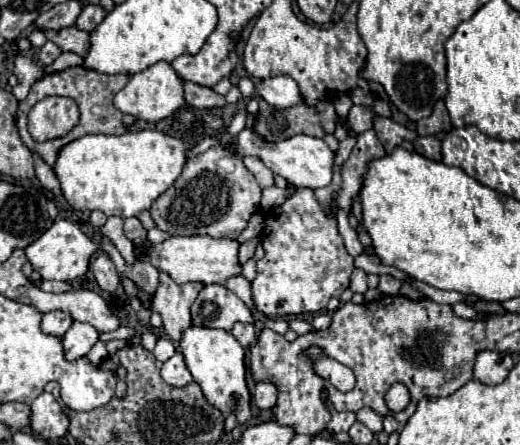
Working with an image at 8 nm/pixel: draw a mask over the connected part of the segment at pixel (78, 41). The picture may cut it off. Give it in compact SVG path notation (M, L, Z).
M71 25L71 27L59 29L59 31L55 31L55 29L45 29L43 33L45 33L45 37L47 37L49 41L53 41L59 49L63 49L63 51L73 51L73 53L77 53L77 55L81 55L81 57L87 55L87 49L89 49L89 33L87 33L87 31L81 31L81 29L77 29L75 25Z

